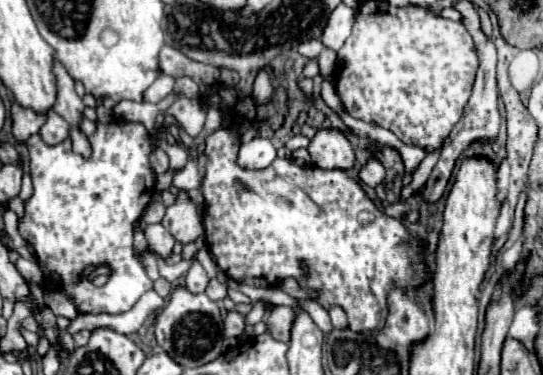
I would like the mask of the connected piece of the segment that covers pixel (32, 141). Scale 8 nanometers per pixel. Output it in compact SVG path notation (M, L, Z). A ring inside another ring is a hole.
M113 121L107 125L97 123L97 133L91 135L89 141L93 147L93 155L89 159L83 159L81 155L71 151L69 139L65 139L55 147L45 145L39 133L27 139L35 191L31 199L25 201L25 217L19 221L19 233L27 243L35 247L35 255L43 275L49 277L51 271L61 275L63 279L61 289L65 291L67 297L71 297L71 301L79 311L123 313L129 311L145 291L153 289L153 281L147 277L139 255L133 251L133 231L145 207L151 203L151 193L155 191L155 173L149 165L149 155L153 153L155 145L143 123L123 123L123 121ZM99 263L111 267L113 271L105 285L97 287L89 279L81 281L75 279L87 265L99 265Z

